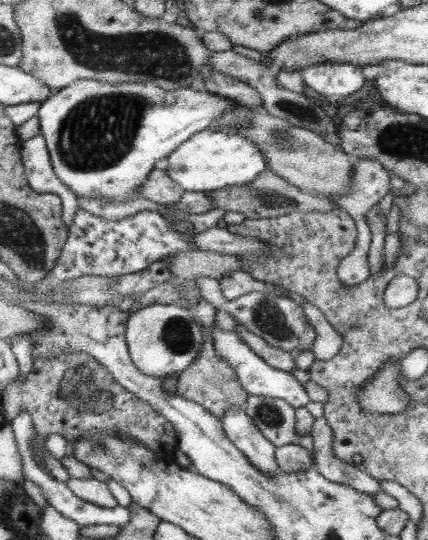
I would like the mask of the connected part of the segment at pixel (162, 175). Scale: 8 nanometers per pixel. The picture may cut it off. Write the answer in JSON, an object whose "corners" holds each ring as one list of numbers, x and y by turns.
{"corners":[[153,168,144,181,138,187,138,193,145,199,169,207,180,201,184,189,175,183,165,170]]}

